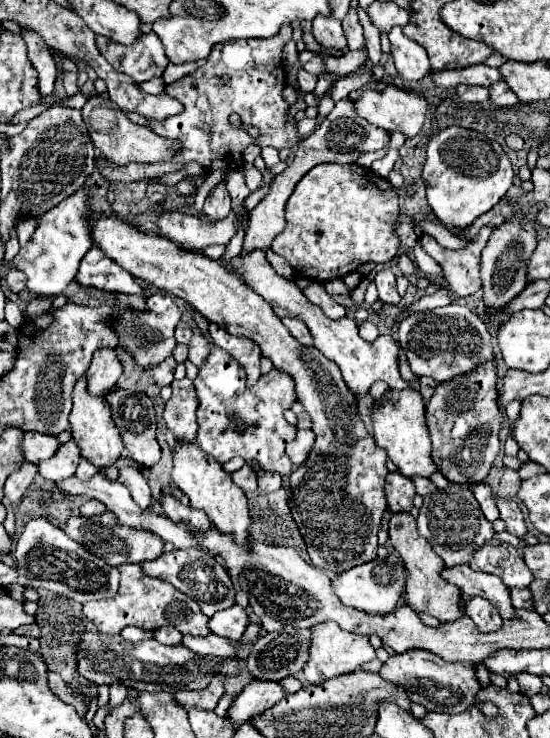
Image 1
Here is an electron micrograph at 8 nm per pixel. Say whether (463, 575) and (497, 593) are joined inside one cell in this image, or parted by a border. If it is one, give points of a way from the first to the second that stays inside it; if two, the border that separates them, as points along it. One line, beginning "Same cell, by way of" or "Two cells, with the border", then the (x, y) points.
Same cell, by way of (478, 582)

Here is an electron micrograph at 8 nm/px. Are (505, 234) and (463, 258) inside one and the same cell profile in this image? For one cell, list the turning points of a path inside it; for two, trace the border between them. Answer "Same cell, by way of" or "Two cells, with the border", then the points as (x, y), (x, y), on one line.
Two cells, with the border (481, 289), (479, 260), (482, 251), (484, 250), (484, 247), (486, 246), (486, 243), (488, 242), (490, 235), (495, 231), (495, 228)

